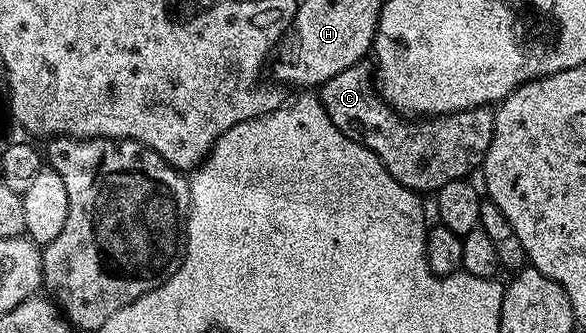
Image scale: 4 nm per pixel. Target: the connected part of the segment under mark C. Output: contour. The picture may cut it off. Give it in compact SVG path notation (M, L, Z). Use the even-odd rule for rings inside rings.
M367 64L337 72L337 76L318 87L317 93L329 120L333 120L333 124L337 124L349 140L362 142L370 148L377 160L385 164L393 180L416 192L437 192L453 180L467 178L474 170L476 173L482 167L483 155L493 140L495 116L486 106L435 116L427 121L408 120L380 98L373 81L372 67ZM427 138L433 145L439 146L440 154L427 154ZM454 150L463 154L451 154ZM470 150L471 154L467 154Z

